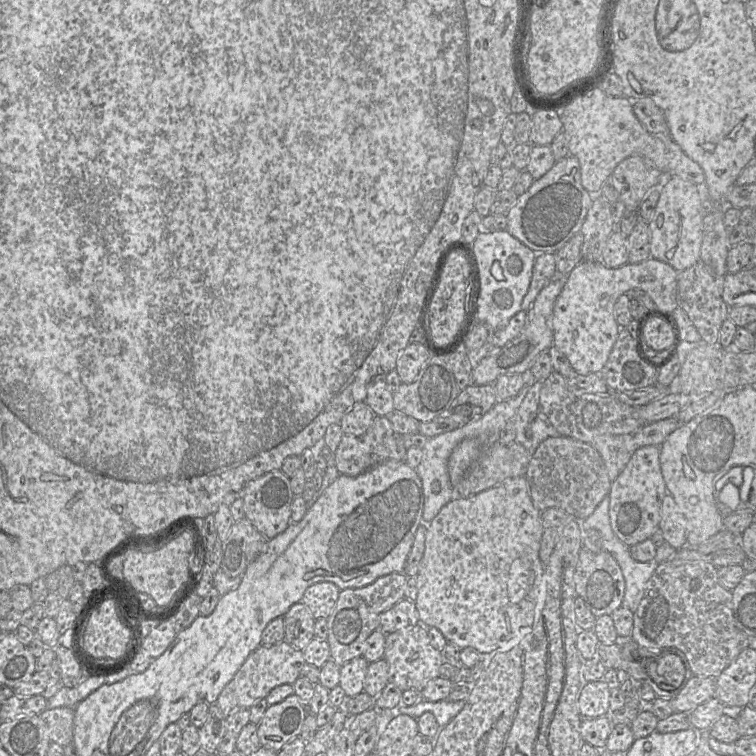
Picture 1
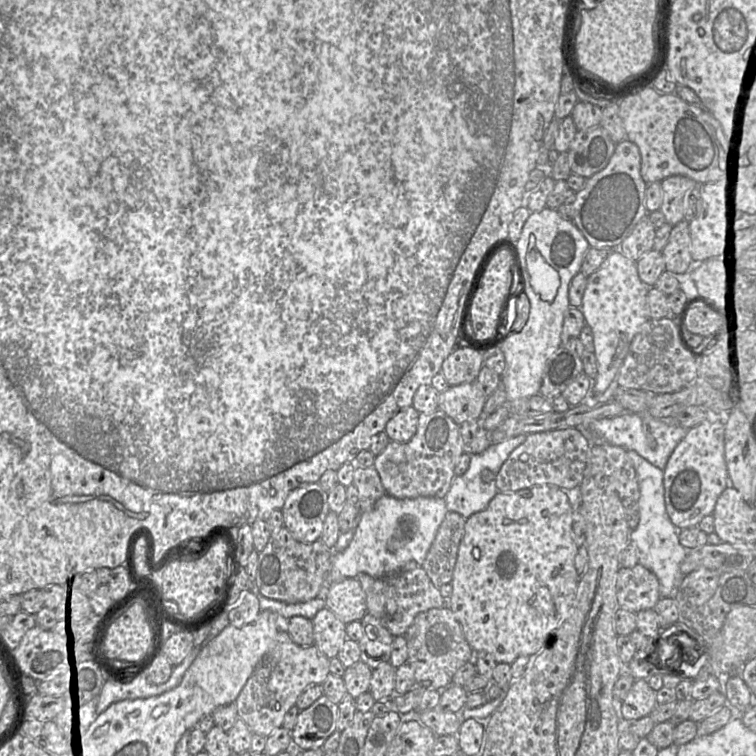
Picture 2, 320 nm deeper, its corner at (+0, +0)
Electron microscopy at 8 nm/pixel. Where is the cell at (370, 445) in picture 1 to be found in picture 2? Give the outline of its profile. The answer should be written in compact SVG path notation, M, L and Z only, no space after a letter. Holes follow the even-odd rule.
M437 410L420 414L417 431L407 442L392 442L375 456L373 468L378 472L386 495L397 499L438 497L444 499L455 478L455 466L464 454L460 425Z

